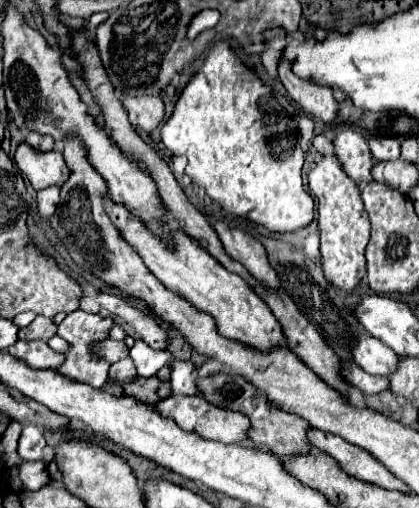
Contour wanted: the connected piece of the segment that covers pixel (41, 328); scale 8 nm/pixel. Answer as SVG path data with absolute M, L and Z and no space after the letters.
M38 315L28 327L22 327L22 329L18 331L18 337L20 337L20 339L26 339L26 341L34 341L34 339L48 341L54 333L56 333L54 321Z

